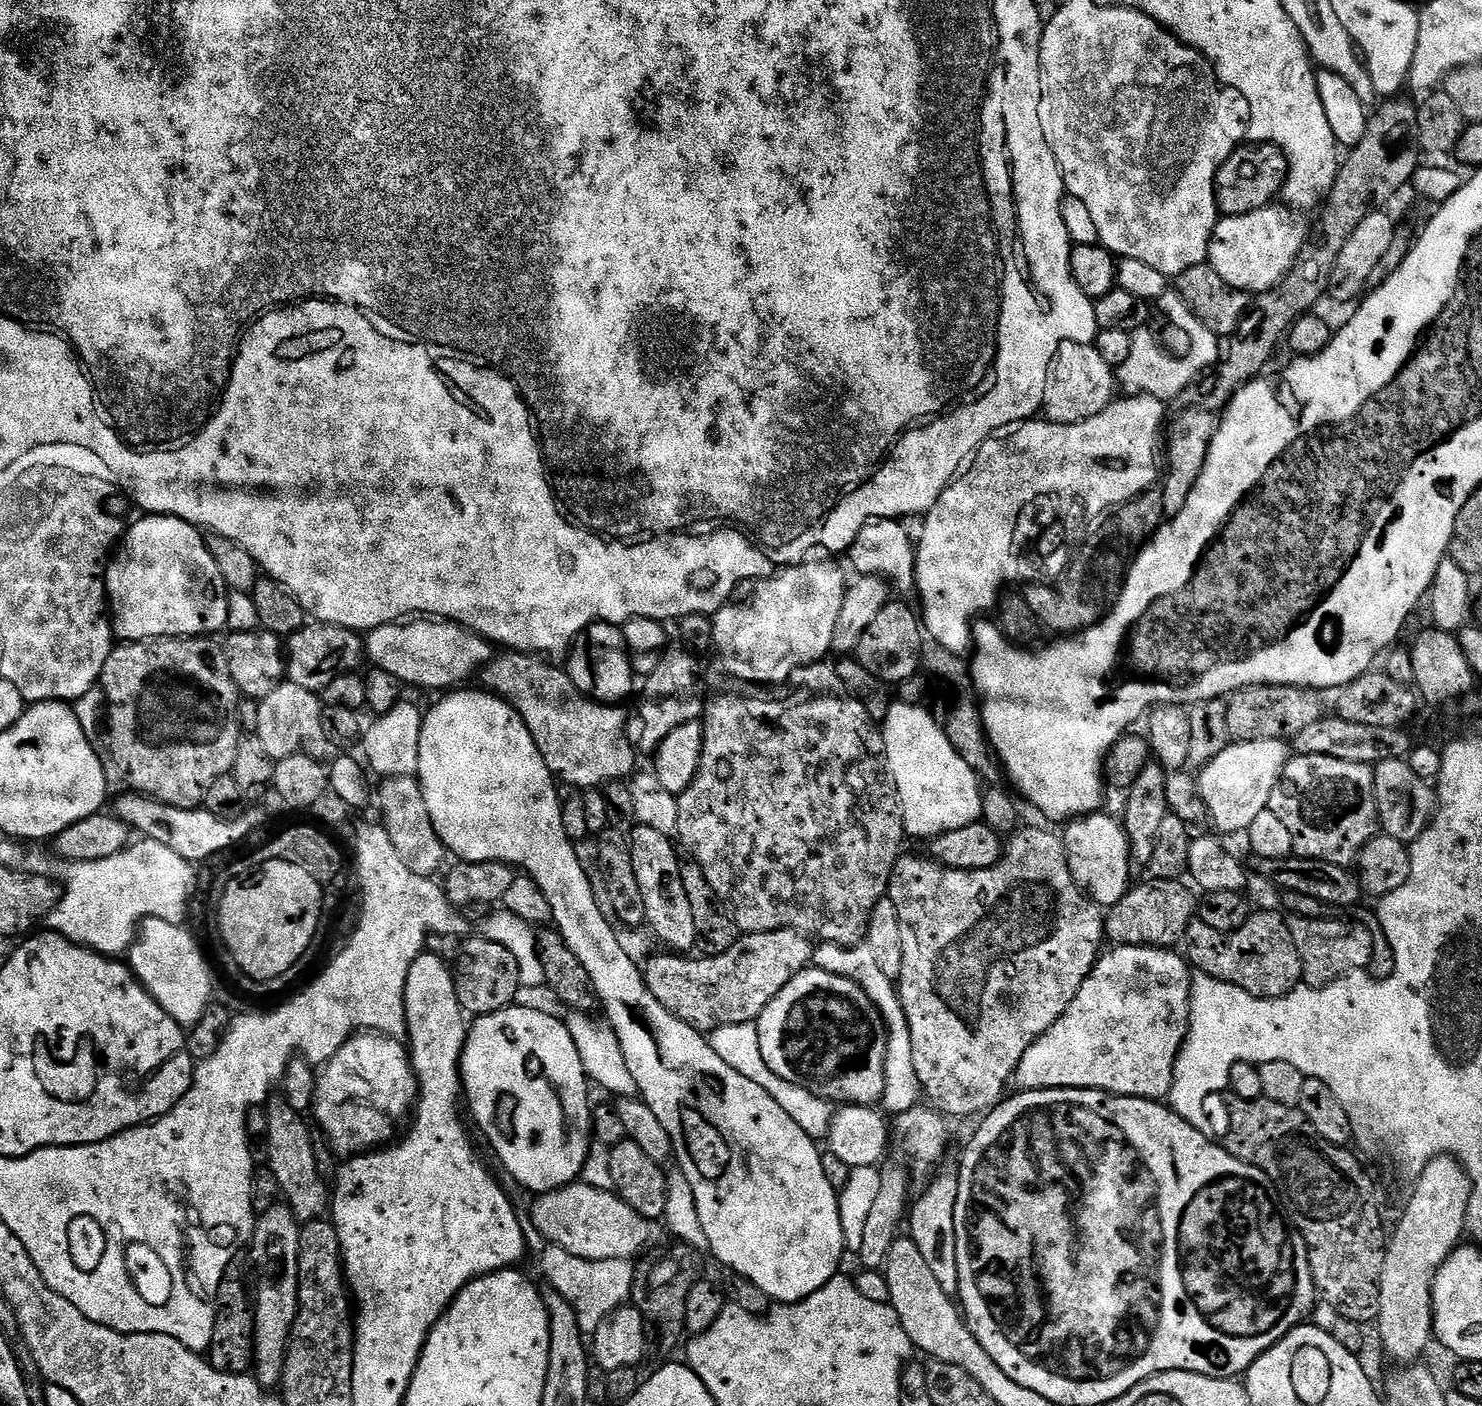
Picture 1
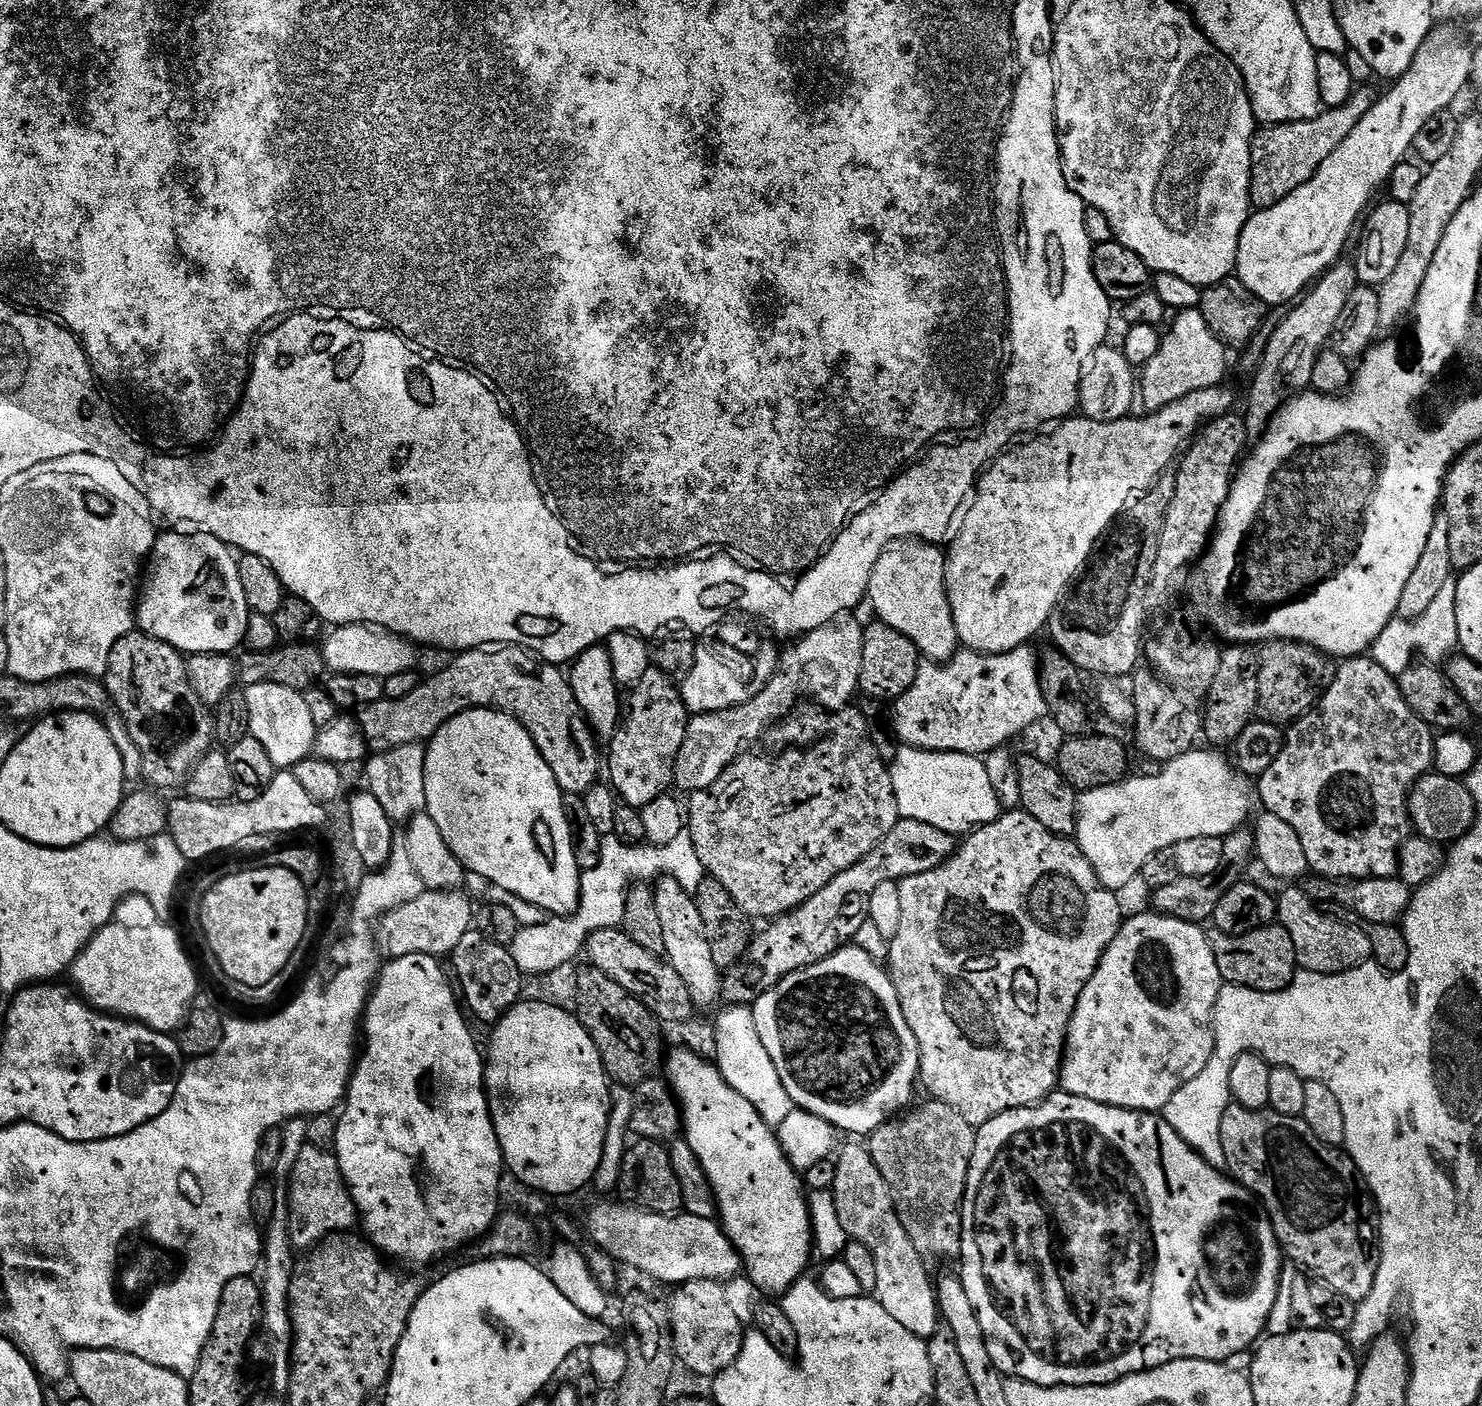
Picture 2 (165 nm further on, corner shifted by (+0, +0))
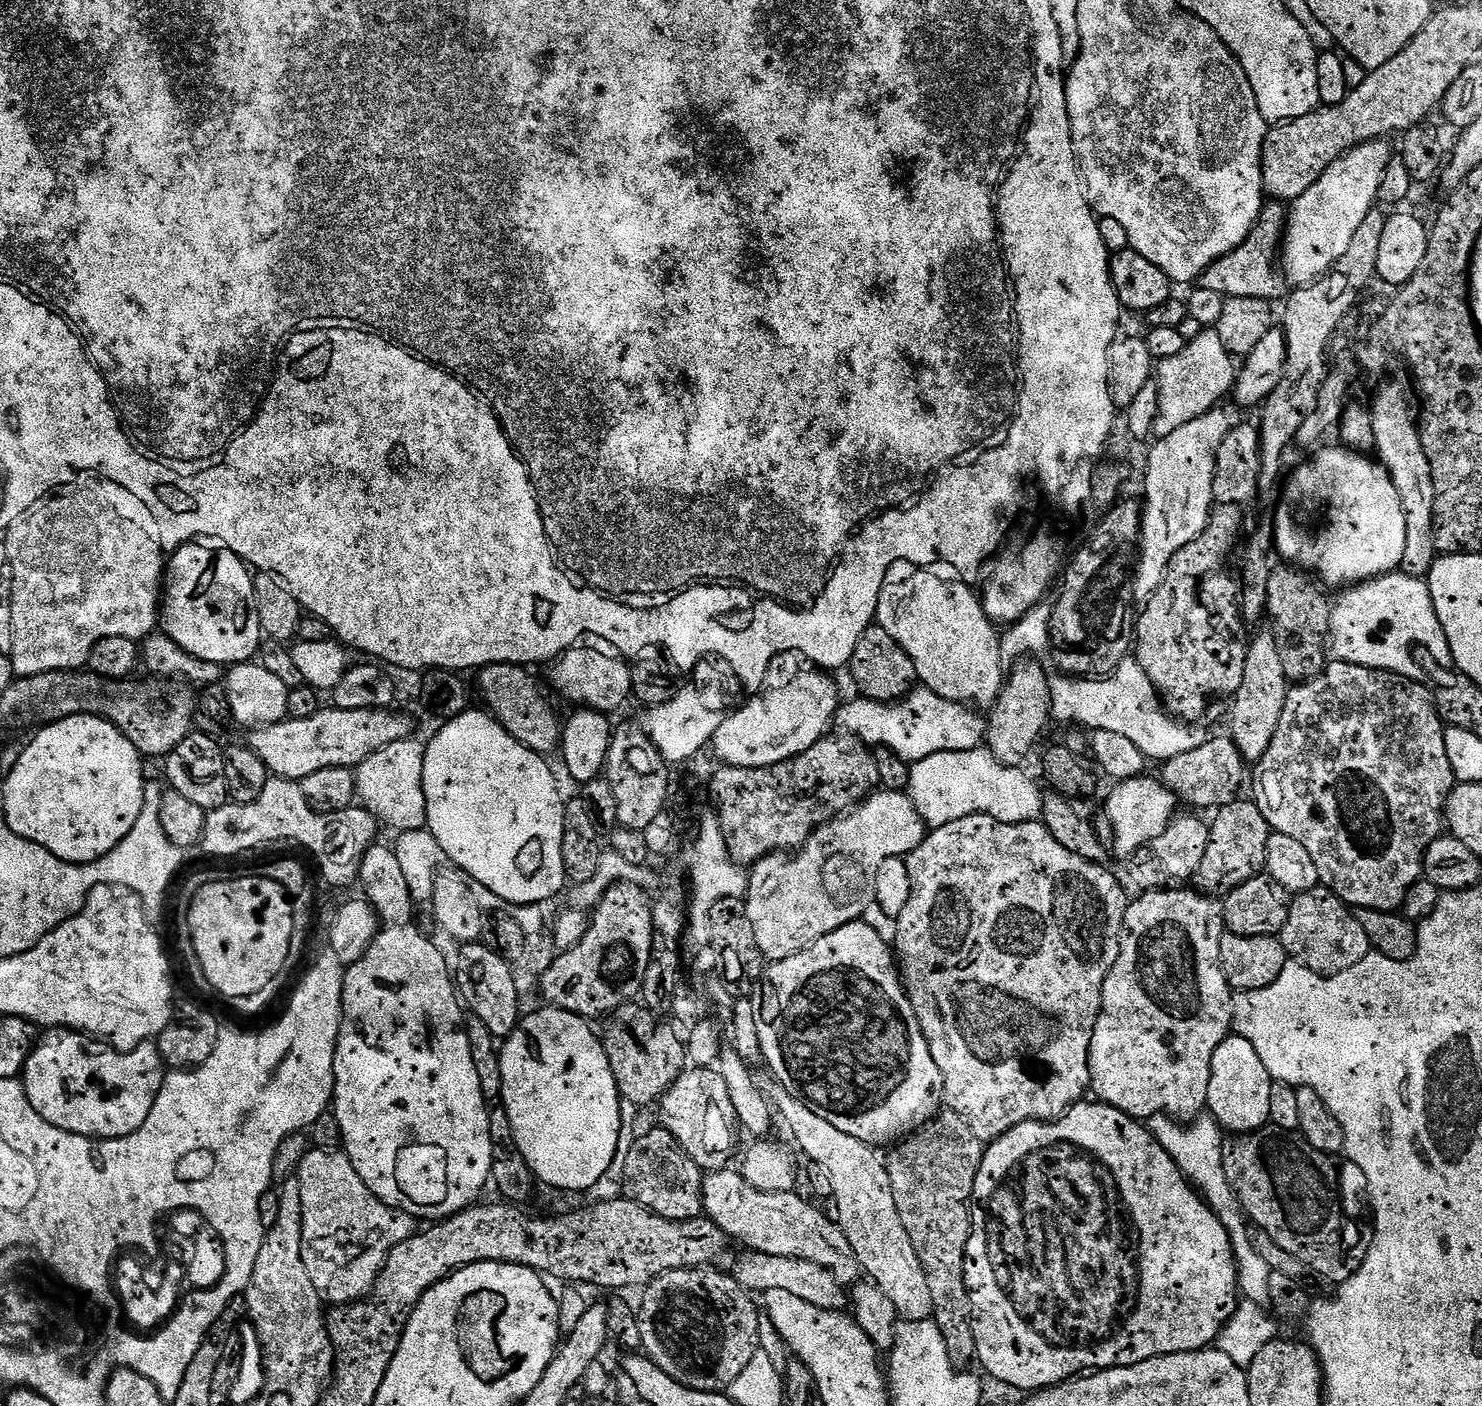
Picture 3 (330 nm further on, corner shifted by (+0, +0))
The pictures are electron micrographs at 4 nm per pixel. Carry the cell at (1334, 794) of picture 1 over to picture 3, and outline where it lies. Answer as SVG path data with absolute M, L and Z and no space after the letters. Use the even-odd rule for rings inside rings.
M1341 660L1329 663L1324 671L1312 680L1305 680L1297 683L1295 686L1289 687L1288 697L1286 698L1286 706L1282 710L1282 722L1278 722L1278 731L1274 734L1274 742L1270 742L1270 750L1266 750L1266 754L1262 754L1260 760L1255 761L1256 777L1251 777L1250 788L1252 784L1251 799L1256 801L1258 810L1262 810L1262 814L1266 818L1266 822L1272 828L1273 832L1281 832L1282 834L1290 834L1290 838L1302 842L1302 846L1306 846L1310 858L1314 858L1314 866L1318 866L1318 878L1323 887L1330 889L1338 898L1342 898L1344 903L1353 909L1369 908L1370 910L1382 910L1383 912L1394 912L1403 909L1404 899L1408 897L1408 891L1414 886L1414 882L1421 880L1424 874L1424 855L1430 846L1430 842L1434 842L1445 831L1446 821L1444 818L1444 807L1448 801L1448 796L1453 788L1457 785L1454 770L1451 769L1449 755L1446 754L1446 725L1441 720L1438 710L1436 709L1436 697L1433 689L1427 688L1427 683L1419 680L1411 680L1405 676L1399 676L1393 672L1386 670L1378 670L1377 668L1367 668L1366 666L1358 666L1357 664L1347 664Z

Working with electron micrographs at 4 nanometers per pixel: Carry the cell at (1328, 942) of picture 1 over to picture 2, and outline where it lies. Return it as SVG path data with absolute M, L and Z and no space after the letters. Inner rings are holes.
M1303 887L1285 888L1288 889L1279 893L1276 901L1276 915L1278 923L1294 941L1296 963L1303 971L1316 972L1320 976L1339 976L1373 959L1371 938L1363 927L1347 925L1332 914L1327 916L1324 913L1327 911L1317 901L1311 900Z

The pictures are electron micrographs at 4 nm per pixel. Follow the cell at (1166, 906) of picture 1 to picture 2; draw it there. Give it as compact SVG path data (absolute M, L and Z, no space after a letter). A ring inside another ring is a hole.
M1241 826L1228 836L1223 837L1224 849L1222 850L1223 866L1214 874L1206 878L1190 878L1180 876L1170 886L1162 886L1151 893L1151 907L1162 916L1173 916L1182 922L1207 925L1211 921L1214 910L1218 910L1218 902L1222 902L1222 894L1230 890L1235 884L1241 883L1244 867L1253 863L1256 851L1256 837L1247 827Z

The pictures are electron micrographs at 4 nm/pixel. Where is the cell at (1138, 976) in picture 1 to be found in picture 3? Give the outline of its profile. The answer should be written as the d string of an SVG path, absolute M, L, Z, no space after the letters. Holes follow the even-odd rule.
M1153 890L1137 895L1129 903L1124 915L1124 925L1120 935L1120 953L1118 962L1110 970L1102 990L1102 1006L1098 1014L1098 1022L1094 1026L1094 1038L1090 1042L1090 1088L1097 1101L1117 1108L1141 1122L1148 1117L1164 1112L1175 1116L1181 1122L1191 1122L1208 1107L1208 1091L1210 1090L1210 1070L1214 1062L1214 1052L1232 1032L1232 997L1234 989L1228 985L1226 974L1220 961L1220 943L1225 934L1224 906L1219 899L1203 895L1195 890L1189 892L1172 892L1173 890Z

